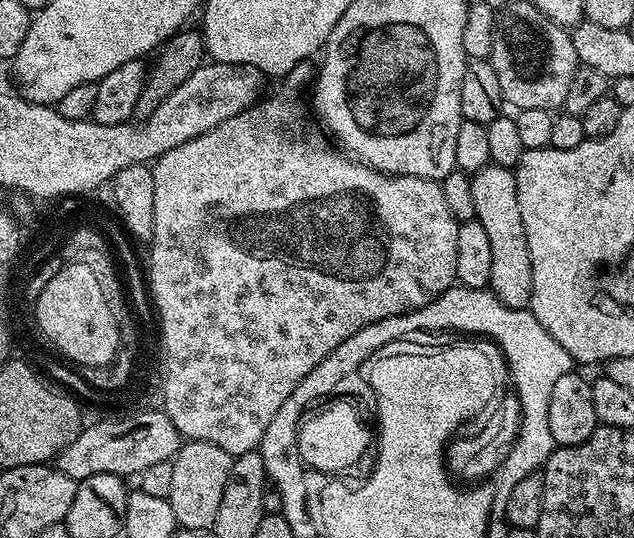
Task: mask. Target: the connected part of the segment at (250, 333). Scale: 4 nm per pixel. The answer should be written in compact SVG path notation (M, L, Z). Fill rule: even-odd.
M272 99L269 103L262 103L240 115L222 121L217 127L198 137L188 139L182 145L170 149L165 155L161 155L151 164L152 176L154 177L154 233L152 239L155 242L168 243L168 247L156 247L149 253L148 269L146 265L146 287L150 292L155 314L163 313L164 315L169 411L172 412L172 417L176 423L189 433L190 441L194 439L210 441L214 445L218 445L218 449L226 449L226 453L230 453L233 457L259 448L262 433L266 433L267 427L270 426L270 420L274 418L274 413L278 413L282 401L286 401L286 397L290 397L290 393L294 393L294 389L298 389L298 381L302 381L302 377L306 377L306 373L310 373L310 369L314 369L314 365L318 365L318 361L330 357L330 353L334 353L334 349L338 349L338 345L342 345L342 341L346 341L346 337L354 337L354 333L358 333L358 329L366 329L366 325L374 325L374 321L382 321L386 317L405 315L411 311L422 309L426 305L430 305L430 301L434 301L439 295L446 293L446 289L450 289L457 282L456 266L458 265L458 229L460 223L454 217L454 213L450 213L450 209L446 205L444 188L437 180L410 177L409 175L387 175L384 171L375 171L368 164L357 161L343 150L331 151L330 148L323 147L316 139L307 139L304 135L292 136L288 132L288 126L292 123L291 105L284 99Z

